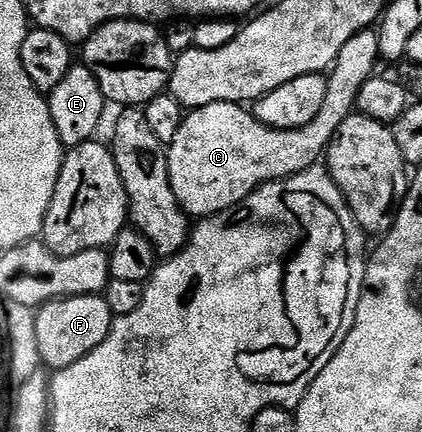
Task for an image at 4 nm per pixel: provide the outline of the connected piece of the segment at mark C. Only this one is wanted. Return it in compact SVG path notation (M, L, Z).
M378 31L353 34L341 46L341 54L335 60L333 72L339 76L328 79L327 101L321 114L313 122L293 130L265 126L254 111L241 104L217 102L190 109L181 122L181 130L177 130L177 138L167 148L169 182L184 212L191 218L216 216L238 208L261 184L284 180L316 167L324 159L341 122L356 111L363 85L360 78L376 75L375 63L380 60Z

